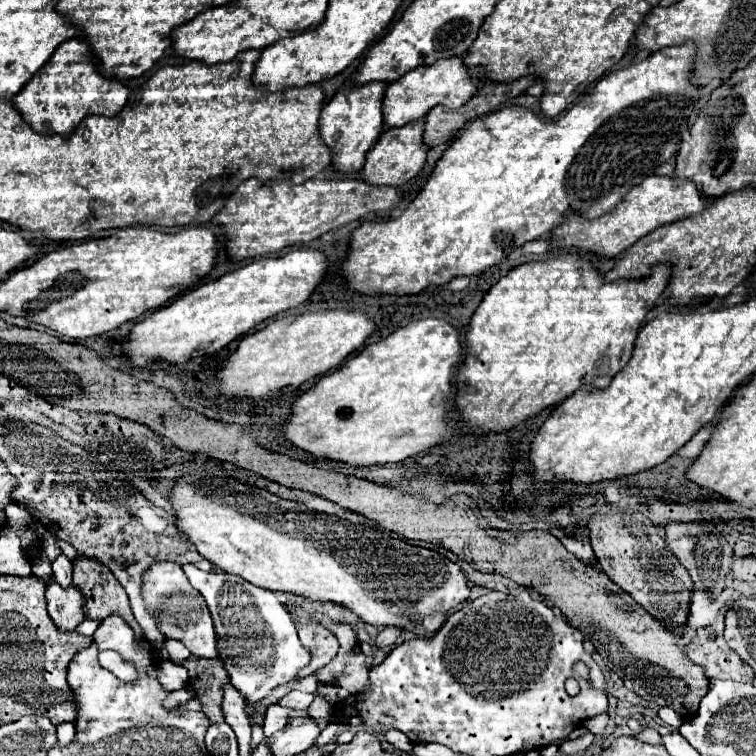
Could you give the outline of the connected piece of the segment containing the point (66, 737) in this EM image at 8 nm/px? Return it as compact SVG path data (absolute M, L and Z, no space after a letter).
M61 723L61 725L57 727L57 737L59 737L59 743L61 743L61 745L69 745L69 743L73 741L73 733L75 733L73 723Z

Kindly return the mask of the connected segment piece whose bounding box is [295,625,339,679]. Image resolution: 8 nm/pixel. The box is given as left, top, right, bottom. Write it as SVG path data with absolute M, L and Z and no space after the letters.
M297 625L297 631L299 631L299 639L303 641L303 647L311 653L311 661L307 669L303 669L299 677L295 677L295 679L305 679L311 673L315 673L319 667L327 665L335 657L339 645L337 645L337 639L331 637L331 633L325 627Z

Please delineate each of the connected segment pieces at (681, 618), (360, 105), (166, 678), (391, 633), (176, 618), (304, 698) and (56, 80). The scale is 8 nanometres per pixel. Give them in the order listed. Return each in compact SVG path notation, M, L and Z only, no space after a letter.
M595 515L589 523L589 531L597 563L601 565L599 569L629 593L651 617L663 621L663 625L673 631L683 629L689 617L693 581L687 569L681 567L667 549L665 539L657 535L657 527L649 521L643 521L643 525L625 525L619 515Z
M349 83L337 91L337 95L323 107L319 117L319 133L333 155L333 169L339 173L357 173L365 163L365 153L377 143L383 129L381 99L387 83Z
M163 661L159 665L157 677L159 677L159 685L163 685L163 689L169 689L169 693L183 689L187 685L187 671L171 661Z
M385 627L385 629L381 629L381 633L377 635L377 639L375 639L375 647L377 649L383 649L383 647L389 647L389 645L393 645L393 641L397 639L401 635L401 629L397 629L397 627Z
M155 563L143 573L143 585L141 585L143 601L147 605L147 611L155 617L159 631L167 639L181 641L193 655L197 657L217 657L217 637L213 619L207 611L207 605L203 597L191 587L187 581L183 569L173 563Z
M291 691L287 693L279 705L283 707L291 707L291 709L307 709L315 699L315 693L303 693L303 691Z
M81 39L61 43L47 65L15 95L13 105L35 129L35 133L55 133L69 137L89 115L115 117L129 99L129 89L117 79L105 79L97 71L97 59Z

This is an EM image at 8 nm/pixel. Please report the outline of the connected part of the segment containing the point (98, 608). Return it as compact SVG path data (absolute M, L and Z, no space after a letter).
M79 555L73 563L73 585L83 593L83 597L87 597L87 605L83 607L83 611L87 613L87 619L95 619L95 621L103 621L107 619L111 613L119 613L119 617L123 617L135 633L135 639L137 641L143 641L143 645L147 645L147 649L151 649L151 645L147 643L147 639L143 637L143 629L139 627L139 623L135 621L133 613L131 613L131 605L129 605L129 597L125 593L125 589L119 585L119 581L115 579L115 575L105 567L101 565L99 561L95 559L87 559L83 555Z

